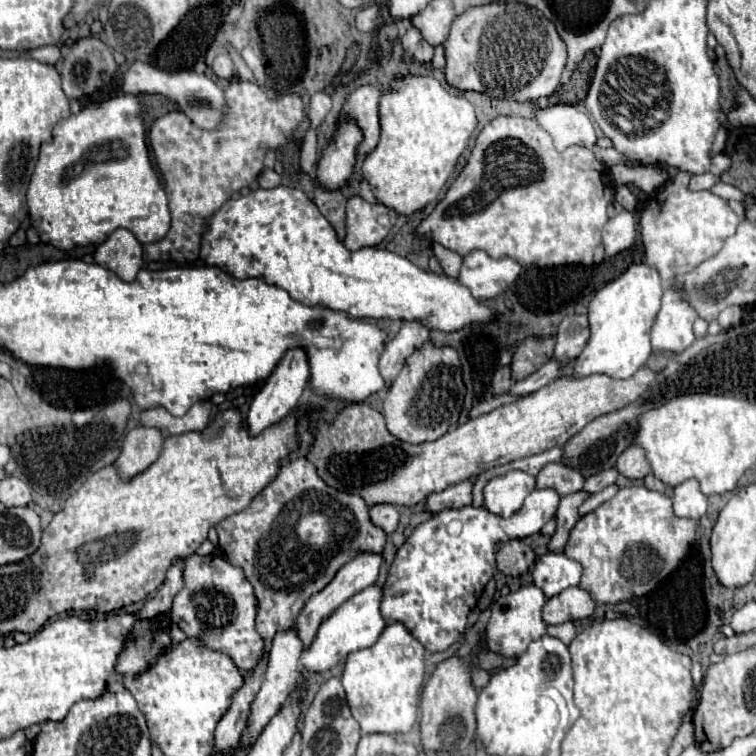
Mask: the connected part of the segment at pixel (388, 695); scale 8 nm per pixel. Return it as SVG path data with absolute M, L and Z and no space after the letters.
M391 623L389 627L385 627L373 647L349 653L343 671L343 687L347 693L349 709L355 721L361 725L361 735L409 733L417 721L423 679L425 649L401 623Z

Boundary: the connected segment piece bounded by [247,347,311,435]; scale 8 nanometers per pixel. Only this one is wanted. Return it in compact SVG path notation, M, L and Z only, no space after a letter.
M291 347L283 359L279 361L279 365L275 367L275 371L269 375L269 379L265 381L265 387L255 395L251 409L247 413L247 427L251 435L261 433L263 429L267 429L269 425L281 421L283 417L287 417L291 413L291 409L297 405L307 381L309 381L309 359L307 359L307 351L303 347Z

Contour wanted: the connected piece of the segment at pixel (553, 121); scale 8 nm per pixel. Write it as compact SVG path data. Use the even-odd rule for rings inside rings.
M553 105L539 109L537 123L553 137L557 151L565 151L571 145L593 149L597 143L595 127L581 107Z

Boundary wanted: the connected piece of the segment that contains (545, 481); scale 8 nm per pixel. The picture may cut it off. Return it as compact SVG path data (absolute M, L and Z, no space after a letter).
M551 463L537 475L537 489L543 487L555 487L561 497L581 491L585 483L585 477L579 471L573 471L571 467L565 467L565 463Z

